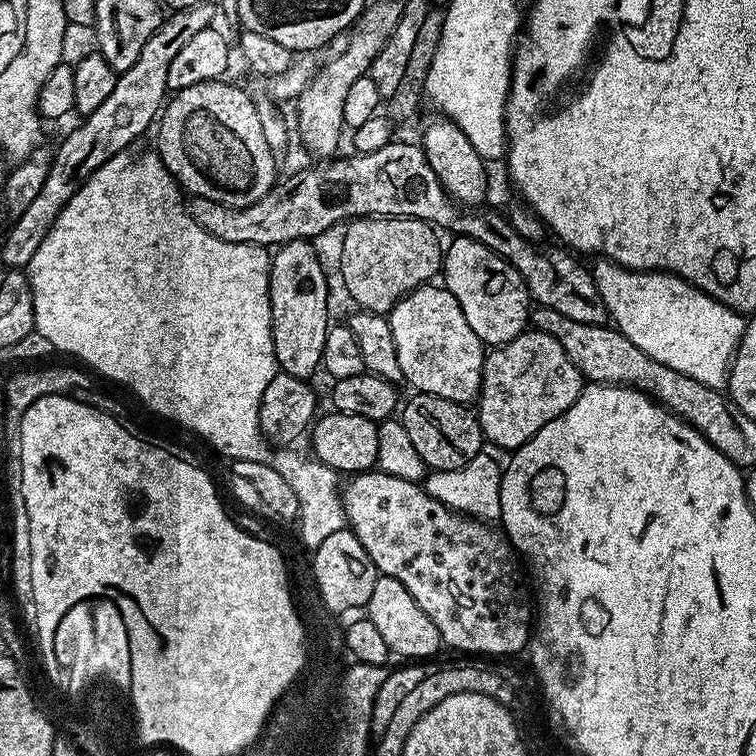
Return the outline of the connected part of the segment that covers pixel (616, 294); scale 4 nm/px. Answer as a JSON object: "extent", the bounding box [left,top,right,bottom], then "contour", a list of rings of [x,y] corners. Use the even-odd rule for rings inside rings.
{"extent":[590,258,746,390],"contour":[[[600,258],[597,261],[596,265],[594,263],[591,265],[590,271],[594,278],[594,286],[602,298],[613,325],[623,325],[623,320],[636,320],[640,328],[646,327],[647,324],[652,328],[660,328],[663,324],[672,328],[668,340],[664,340],[660,332],[650,333],[648,340],[637,339],[636,345],[638,350],[642,350],[642,354],[650,354],[654,362],[662,362],[670,366],[670,370],[678,370],[678,374],[686,374],[686,378],[694,378],[694,382],[702,382],[717,390],[727,385],[732,357],[740,349],[740,340],[744,336],[746,320],[741,313],[718,302],[710,294],[698,290],[689,280],[673,276],[671,272],[634,272],[631,268],[614,264],[607,258]]]}

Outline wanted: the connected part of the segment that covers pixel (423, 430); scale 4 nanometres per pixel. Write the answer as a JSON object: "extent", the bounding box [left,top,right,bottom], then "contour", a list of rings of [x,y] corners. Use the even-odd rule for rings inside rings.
{"extent":[398,392,485,472],"contour":[[[416,392],[403,401],[398,412],[400,423],[406,426],[414,450],[422,462],[433,472],[458,470],[466,466],[485,447],[484,431],[480,428],[480,417],[471,412],[468,404],[459,404],[450,398],[438,398],[438,394]]]}

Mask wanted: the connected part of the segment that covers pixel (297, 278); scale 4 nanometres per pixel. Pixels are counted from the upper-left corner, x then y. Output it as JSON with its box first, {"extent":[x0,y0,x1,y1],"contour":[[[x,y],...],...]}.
{"extent":[268,240,328,381],"contour":[[[292,240],[271,253],[268,270],[270,318],[276,366],[279,371],[299,380],[311,381],[324,362],[328,320],[328,276],[320,265],[315,243]]]}

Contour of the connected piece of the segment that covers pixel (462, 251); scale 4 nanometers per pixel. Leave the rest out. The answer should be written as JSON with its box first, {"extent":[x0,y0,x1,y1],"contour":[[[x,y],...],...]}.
{"extent":[442,238,530,346],"contour":[[[456,238],[453,241],[442,256],[442,284],[458,298],[470,330],[486,346],[499,346],[518,338],[530,324],[530,297],[518,270],[476,240]]]}

